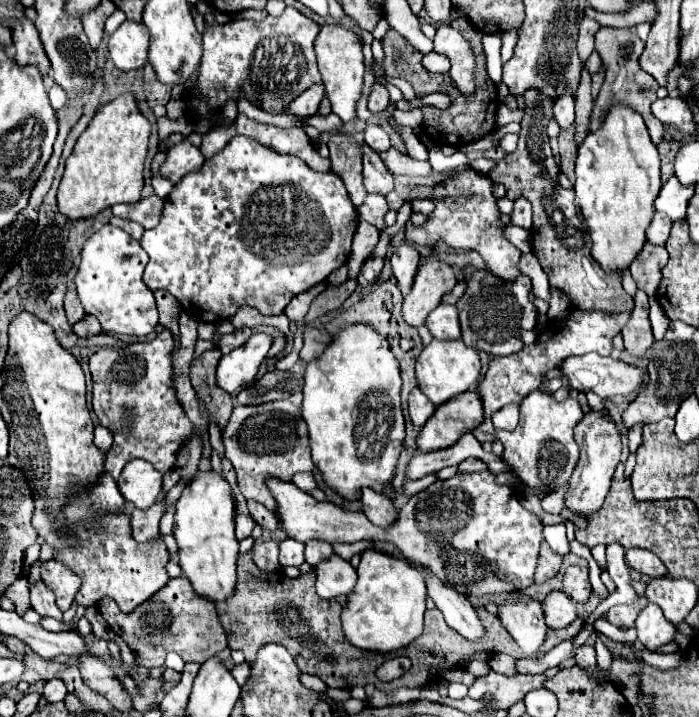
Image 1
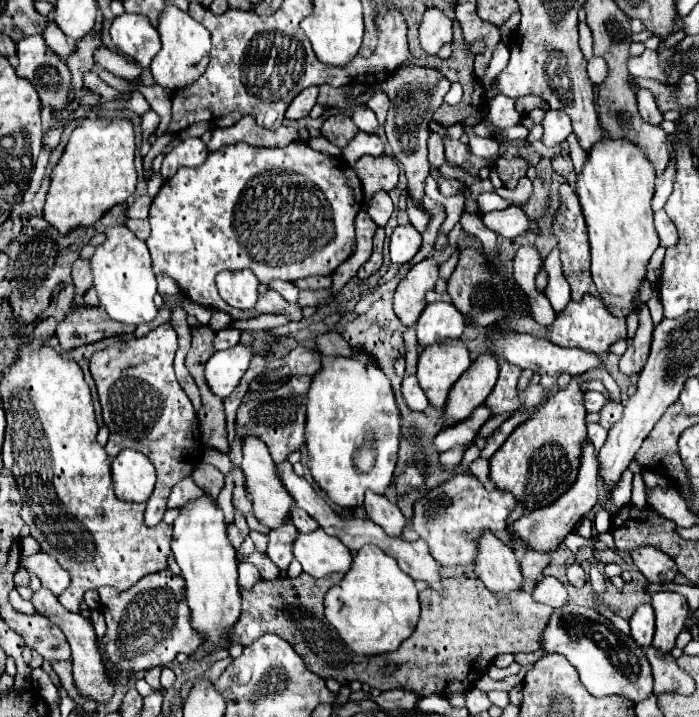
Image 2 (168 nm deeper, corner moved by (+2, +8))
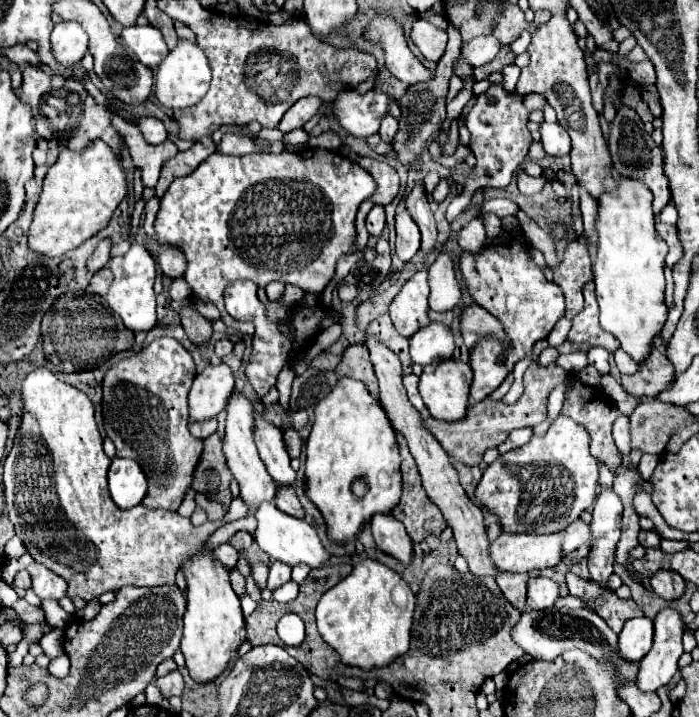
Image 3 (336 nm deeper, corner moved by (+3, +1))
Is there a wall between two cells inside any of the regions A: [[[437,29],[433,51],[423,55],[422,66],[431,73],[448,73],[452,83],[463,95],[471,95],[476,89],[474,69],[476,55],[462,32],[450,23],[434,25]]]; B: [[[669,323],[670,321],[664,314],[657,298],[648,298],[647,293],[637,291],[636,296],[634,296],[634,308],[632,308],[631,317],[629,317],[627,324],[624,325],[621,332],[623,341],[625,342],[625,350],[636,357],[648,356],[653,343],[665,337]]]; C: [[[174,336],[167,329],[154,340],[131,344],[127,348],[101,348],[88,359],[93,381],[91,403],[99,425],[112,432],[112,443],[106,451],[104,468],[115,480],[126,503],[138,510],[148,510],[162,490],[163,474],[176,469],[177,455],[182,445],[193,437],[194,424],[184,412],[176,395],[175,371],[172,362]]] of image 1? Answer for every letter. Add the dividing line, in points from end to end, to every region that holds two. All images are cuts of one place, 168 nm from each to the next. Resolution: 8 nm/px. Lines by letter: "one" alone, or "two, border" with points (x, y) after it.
A: two, border (433, 51), (442, 53), (448, 59), (450, 63), (448, 72)
B: two, border (648, 298), (648, 317), (651, 331), (656, 340)
C: two, border (162, 475), (148, 461), (132, 458), (122, 468), (116, 481)

